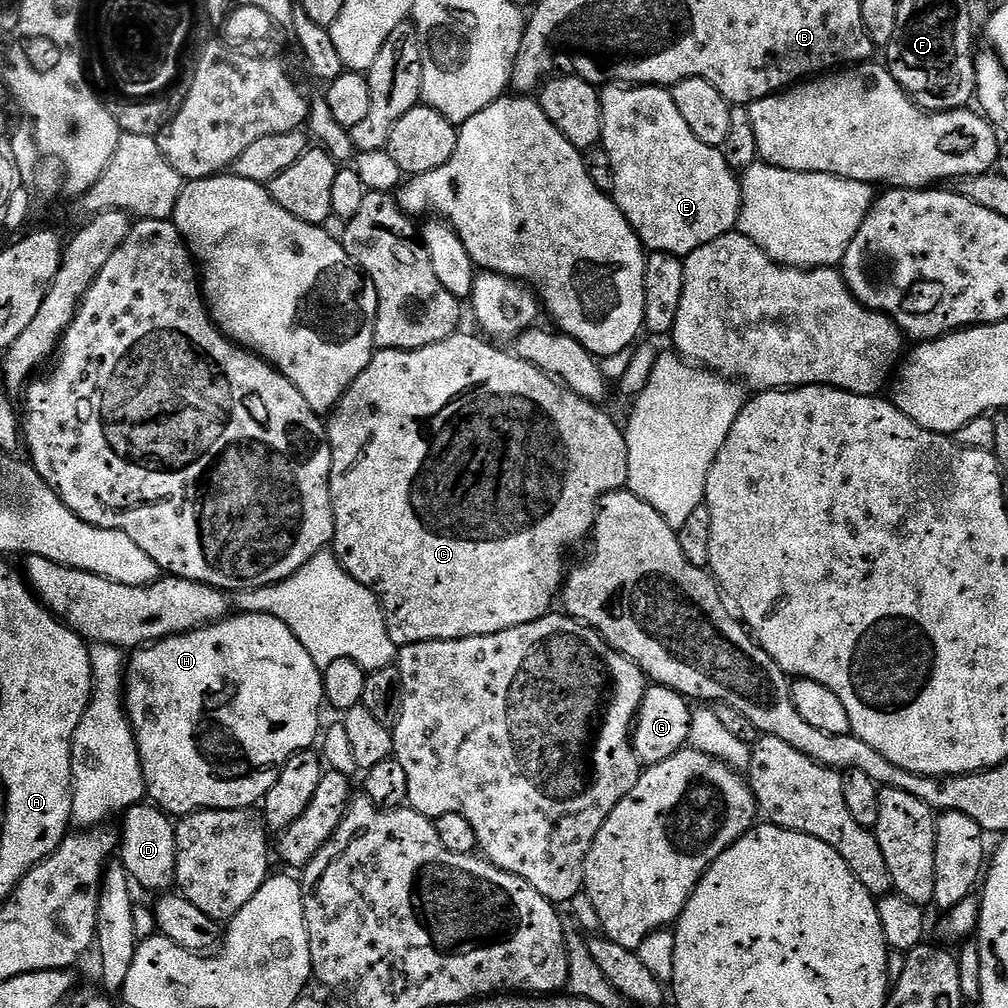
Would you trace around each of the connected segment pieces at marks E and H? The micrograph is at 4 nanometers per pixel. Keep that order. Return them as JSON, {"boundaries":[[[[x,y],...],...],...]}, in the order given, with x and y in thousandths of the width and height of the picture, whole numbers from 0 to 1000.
{"boundaries":[[[[603,85],[596,90],[597,146],[609,165],[609,185],[605,191],[613,208],[625,220],[631,235],[644,251],[660,250],[673,255],[685,253],[692,244],[708,240],[731,225],[734,217],[734,184],[717,150],[700,145],[681,125],[666,90],[659,85]]],[[[240,607],[227,609],[213,619],[204,619],[191,627],[181,627],[178,631],[167,631],[157,635],[150,641],[140,641],[126,652],[123,664],[123,700],[127,707],[127,715],[135,727],[135,739],[141,756],[143,784],[146,793],[168,811],[188,810],[189,806],[199,806],[205,802],[216,804],[232,804],[233,802],[250,802],[257,799],[268,780],[276,776],[276,768],[282,757],[294,746],[305,746],[314,737],[319,726],[317,718],[317,701],[322,701],[321,672],[319,664],[312,661],[312,653],[304,649],[300,637],[288,629],[288,621],[284,617],[276,617],[268,609],[248,609]]]]}

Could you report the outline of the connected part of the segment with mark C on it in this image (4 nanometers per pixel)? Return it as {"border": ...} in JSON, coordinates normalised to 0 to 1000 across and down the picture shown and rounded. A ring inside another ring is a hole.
{"border":[[[460,327],[453,328],[451,333],[442,335],[434,341],[419,343],[411,347],[399,347],[398,345],[382,345],[374,348],[369,354],[369,358],[351,375],[351,379],[343,388],[341,393],[334,399],[323,417],[325,427],[325,438],[329,447],[329,461],[327,462],[327,494],[329,495],[329,505],[331,506],[331,530],[327,541],[328,547],[333,549],[335,558],[359,581],[363,581],[373,592],[377,594],[377,602],[381,604],[383,621],[387,633],[395,641],[402,639],[414,639],[424,635],[457,635],[458,633],[470,633],[471,631],[481,631],[482,629],[494,629],[498,625],[506,625],[510,621],[518,621],[522,617],[530,617],[534,613],[545,610],[548,594],[553,594],[558,583],[558,572],[561,570],[560,551],[563,544],[577,536],[582,537],[587,531],[587,526],[591,518],[591,505],[595,495],[602,488],[616,487],[623,478],[623,447],[621,446],[620,426],[615,425],[595,406],[594,400],[577,395],[561,385],[555,377],[548,376],[538,367],[534,367],[526,359],[514,355],[507,348],[499,349],[496,345],[491,345],[491,340],[477,335],[475,332],[463,333]]]}

